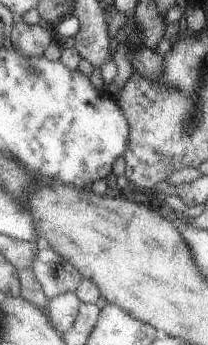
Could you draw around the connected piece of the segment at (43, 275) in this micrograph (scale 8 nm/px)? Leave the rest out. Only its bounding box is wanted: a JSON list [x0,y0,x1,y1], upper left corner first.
[30,244,82,299]

